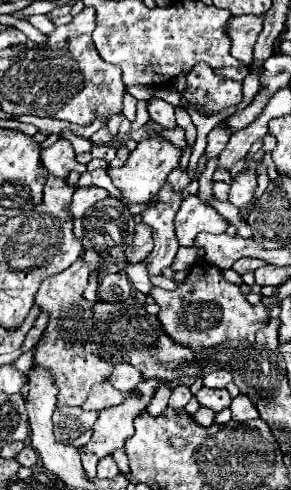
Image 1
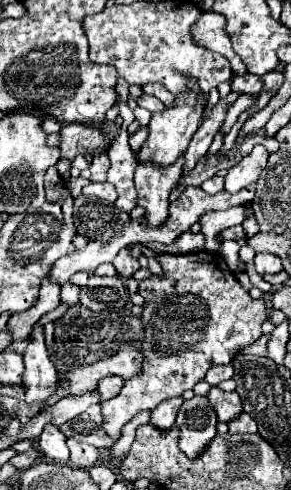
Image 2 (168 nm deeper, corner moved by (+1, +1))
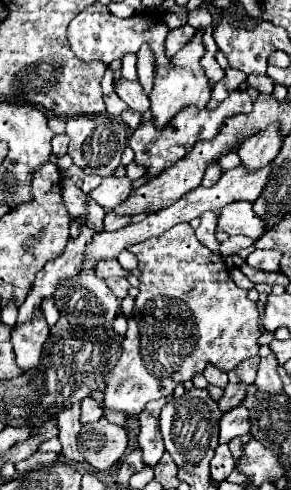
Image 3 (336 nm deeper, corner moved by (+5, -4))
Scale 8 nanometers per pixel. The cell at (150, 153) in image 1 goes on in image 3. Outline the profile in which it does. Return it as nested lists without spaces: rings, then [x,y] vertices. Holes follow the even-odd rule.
[[[199,30],[199,36],[195,36],[195,40],[191,40],[191,44],[187,44],[187,48],[179,50],[171,58],[171,68],[155,70],[155,86],[153,86],[153,92],[149,94],[149,100],[151,100],[151,112],[153,112],[153,122],[155,122],[157,130],[163,130],[175,118],[175,114],[179,114],[183,108],[195,106],[201,110],[201,108],[205,108],[205,104],[211,98],[211,88],[209,88],[207,76],[199,64],[201,56],[205,54],[201,34],[203,32]]]

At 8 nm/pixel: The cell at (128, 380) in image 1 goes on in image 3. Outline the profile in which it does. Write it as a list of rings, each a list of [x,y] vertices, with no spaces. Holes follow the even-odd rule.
[[[87,396],[87,398],[81,402],[81,422],[83,422],[83,424],[95,422],[95,420],[99,420],[101,416],[103,416],[101,404],[99,404],[95,398]]]

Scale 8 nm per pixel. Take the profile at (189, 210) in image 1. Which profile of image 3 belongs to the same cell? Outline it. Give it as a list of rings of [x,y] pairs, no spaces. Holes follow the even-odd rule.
[[[233,202],[221,210],[217,218],[217,230],[227,232],[229,236],[243,234],[257,240],[265,232],[265,224],[253,212],[251,202]]]

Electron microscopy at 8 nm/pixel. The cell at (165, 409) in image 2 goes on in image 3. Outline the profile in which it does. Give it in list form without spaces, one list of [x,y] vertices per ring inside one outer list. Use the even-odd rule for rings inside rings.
[[[155,400],[147,404],[147,408],[139,414],[139,448],[143,448],[143,462],[147,466],[155,466],[163,452],[163,436],[159,432],[159,414],[167,400]]]

